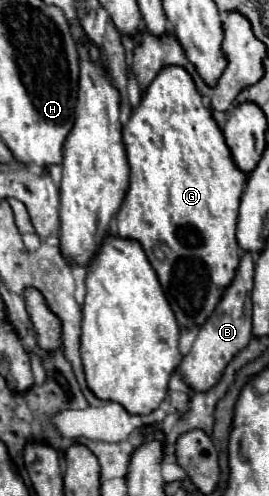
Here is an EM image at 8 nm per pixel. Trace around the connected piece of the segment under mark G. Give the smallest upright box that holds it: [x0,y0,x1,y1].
[115,65,245,327]

